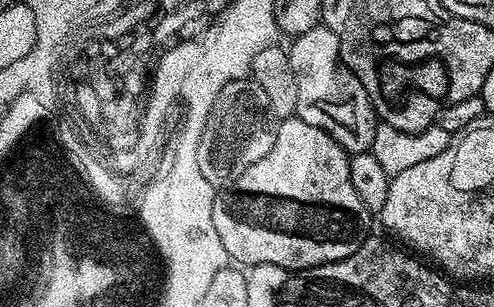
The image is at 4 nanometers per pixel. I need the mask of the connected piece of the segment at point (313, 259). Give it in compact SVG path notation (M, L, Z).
M298 117L282 120L275 129L273 149L269 149L269 153L265 153L265 157L261 157L261 161L257 161L257 165L249 165L249 169L245 169L245 173L241 173L241 177L237 177L237 181L233 181L228 187L216 190L213 201L213 225L217 229L217 237L221 237L221 245L225 245L228 256L236 264L268 263L269 265L281 265L290 271L304 271L317 265L341 261L345 257L357 253L359 246L369 238L367 226L370 225L371 219L373 223L372 212L368 211L367 206L361 201L361 197L357 197L357 189L353 189L353 181L349 181L348 152L344 151L341 145L337 145L337 141L333 141L333 137L329 137L329 133L317 129L317 125L309 125L309 121L301 121Z

